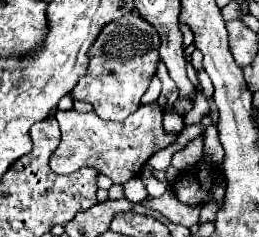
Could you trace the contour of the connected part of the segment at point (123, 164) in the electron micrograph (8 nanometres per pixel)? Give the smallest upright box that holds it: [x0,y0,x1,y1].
[49,103,177,183]

